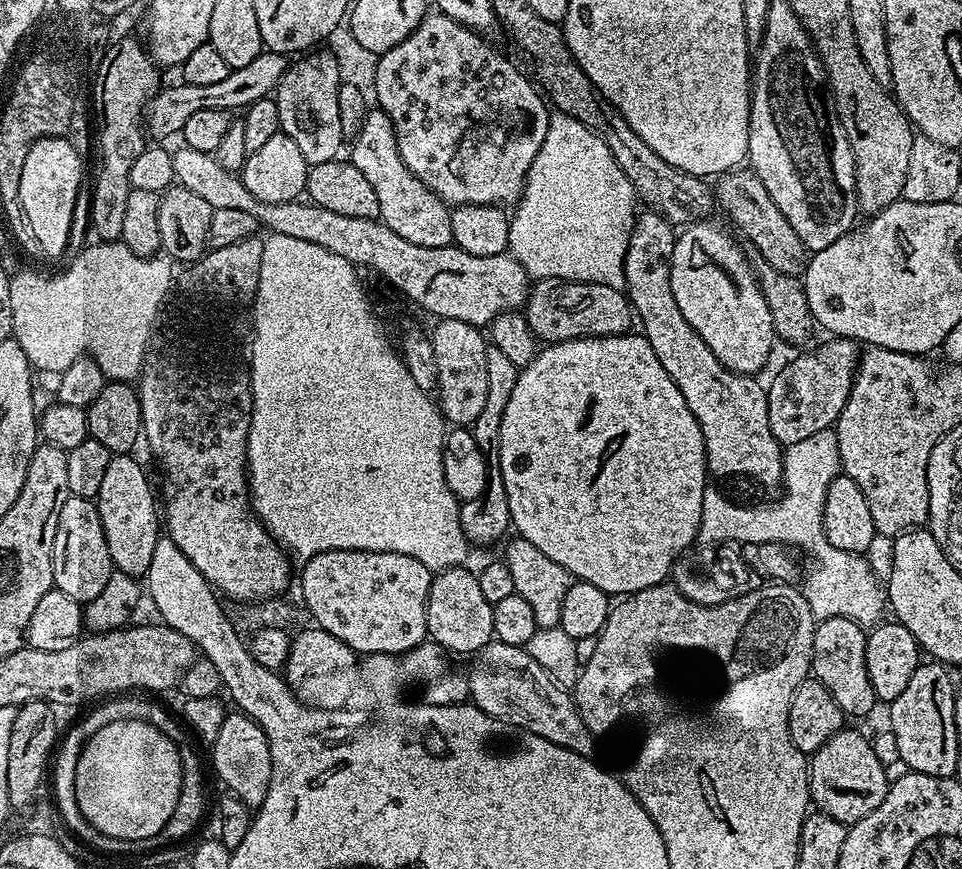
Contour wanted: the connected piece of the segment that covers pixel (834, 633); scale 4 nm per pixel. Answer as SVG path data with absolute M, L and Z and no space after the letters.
M826 618L819 621L814 630L811 675L830 690L830 698L838 702L848 718L868 716L878 704L874 686L870 686L870 674L866 674L867 641L868 632L850 618Z

